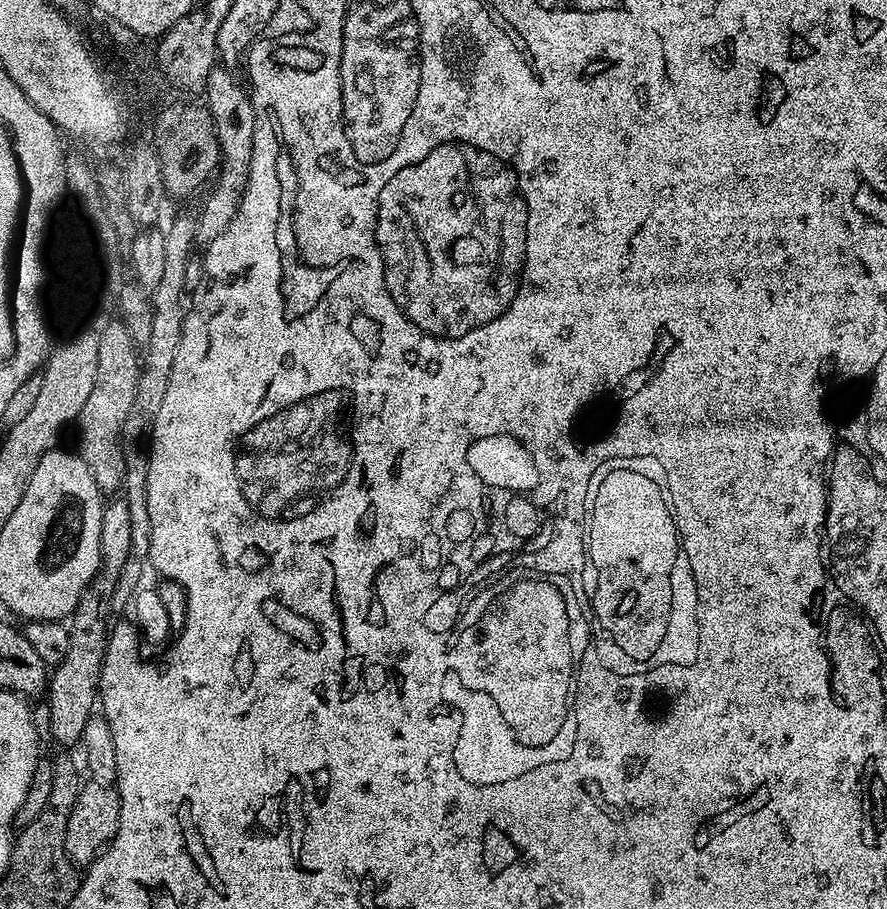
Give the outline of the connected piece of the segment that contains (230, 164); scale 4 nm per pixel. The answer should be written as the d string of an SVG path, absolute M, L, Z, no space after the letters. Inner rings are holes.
M216 72L212 75L211 101L227 159L224 160L224 177L220 187L216 189L212 202L208 204L208 211L204 214L200 231L201 240L212 240L212 236L221 232L221 228L228 223L228 217L232 216L235 196L239 196L240 188L243 187L245 169L250 169L256 129L256 111L252 105L251 95L240 92L224 72Z

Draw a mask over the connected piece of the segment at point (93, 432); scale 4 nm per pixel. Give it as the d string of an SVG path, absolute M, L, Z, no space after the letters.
M124 324L106 325L99 333L98 373L95 375L94 388L90 390L76 419L80 455L91 466L95 482L104 494L116 494L125 487L127 472L122 433L126 418L134 406L141 375L142 356L139 351L136 353L131 330Z

